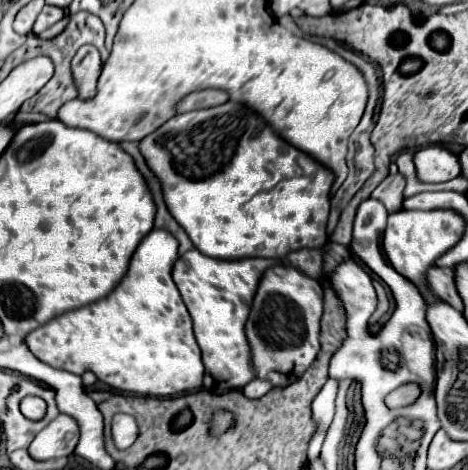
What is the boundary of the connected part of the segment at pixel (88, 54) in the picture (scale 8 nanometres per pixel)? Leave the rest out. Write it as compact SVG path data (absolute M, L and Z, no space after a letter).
M83 45L71 63L71 73L79 91L79 97L89 99L95 95L95 85L101 75L101 55L95 45Z

